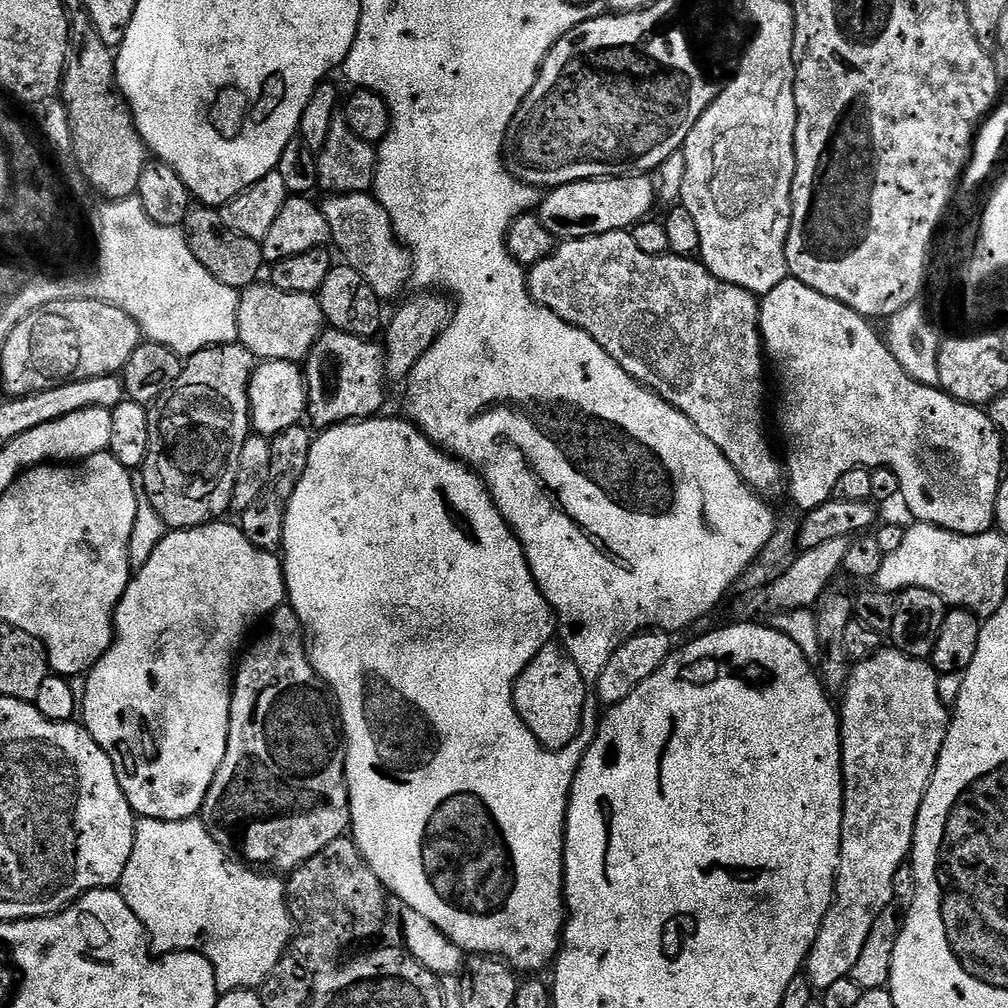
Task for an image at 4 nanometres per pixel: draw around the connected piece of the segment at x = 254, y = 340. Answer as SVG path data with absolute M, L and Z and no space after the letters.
M257 282L240 292L238 340L260 362L274 360L303 361L320 337L326 321L319 299L304 290L283 292L272 284Z

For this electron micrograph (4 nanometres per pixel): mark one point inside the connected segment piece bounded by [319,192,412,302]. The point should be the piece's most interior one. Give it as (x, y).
(361, 228)

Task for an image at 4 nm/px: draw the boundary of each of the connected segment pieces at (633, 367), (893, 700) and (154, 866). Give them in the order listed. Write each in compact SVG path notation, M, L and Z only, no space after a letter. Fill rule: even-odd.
M628 230L557 243L555 250L546 258L542 258L542 262L533 264L527 269L526 275L528 289L534 302L538 302L546 310L558 314L558 318L562 318L573 324L574 327L581 328L586 334L590 334L590 338L594 338L594 342L598 342L598 346L602 346L602 350L606 350L606 354L610 354L610 358L614 358L614 362L618 362L618 366L622 366L622 370L626 370L626 374L633 376L638 383L649 388L654 395L662 397L671 408L677 408L682 414L686 414L686 418L690 418L690 422L694 422L696 429L702 434L706 434L706 438L710 438L710 442L714 442L714 446L718 446L718 450L722 450L722 454L726 454L730 466L734 466L734 470L738 470L740 477L758 495L771 498L771 496L785 491L785 465L782 463L781 457L780 460L776 457L776 452L772 449L771 442L768 441L768 432L763 428L766 353L764 341L760 338L760 300L757 297L738 286L714 278L714 274L710 274L708 267L699 259L671 254L648 256L638 247L638 242L634 242L632 233Z
M882 650L859 661L848 673L848 684L838 704L844 775L840 865L836 871L836 894L832 898L832 908L808 951L806 975L813 989L823 990L833 982L851 977L854 962L858 962L858 957L862 955L866 938L870 938L870 929L874 922L878 922L878 914L893 903L896 895L894 874L898 874L900 865L909 859L918 810L932 781L948 733L950 708L938 694L939 681L940 676L928 660L919 660L895 650Z
M193 818L191 820L145 820L136 821L136 833L134 834L134 850L130 850L130 862L126 862L126 870L122 870L122 878L118 890L122 898L126 898L126 906L134 910L138 922L142 922L147 939L157 953L167 954L170 952L201 952L207 960L211 960L216 968L216 986L221 993L242 992L245 990L256 990L268 981L268 976L278 966L280 957L288 951L288 945L294 939L294 925L292 915L288 912L288 893L286 884L279 875L263 876L263 871L241 862L239 859L228 860L229 853L221 848L218 842L208 833L208 828L203 820Z

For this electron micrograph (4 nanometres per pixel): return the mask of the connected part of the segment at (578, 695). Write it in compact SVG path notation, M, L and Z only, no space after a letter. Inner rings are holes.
M549 644L519 675L512 688L512 701L516 713L534 734L536 741L544 748L556 751L568 748L579 734L581 718L588 704L586 691L588 685L567 653L559 645Z

